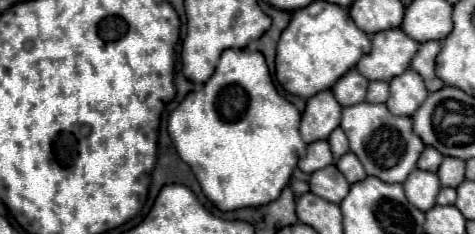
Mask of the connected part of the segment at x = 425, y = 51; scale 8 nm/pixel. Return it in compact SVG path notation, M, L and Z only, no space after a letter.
M424 42L420 44L420 50L412 60L412 70L418 70L418 74L424 78L428 92L436 92L444 86L444 82L434 74L434 64L436 64L434 60L438 52L440 52L440 42Z

